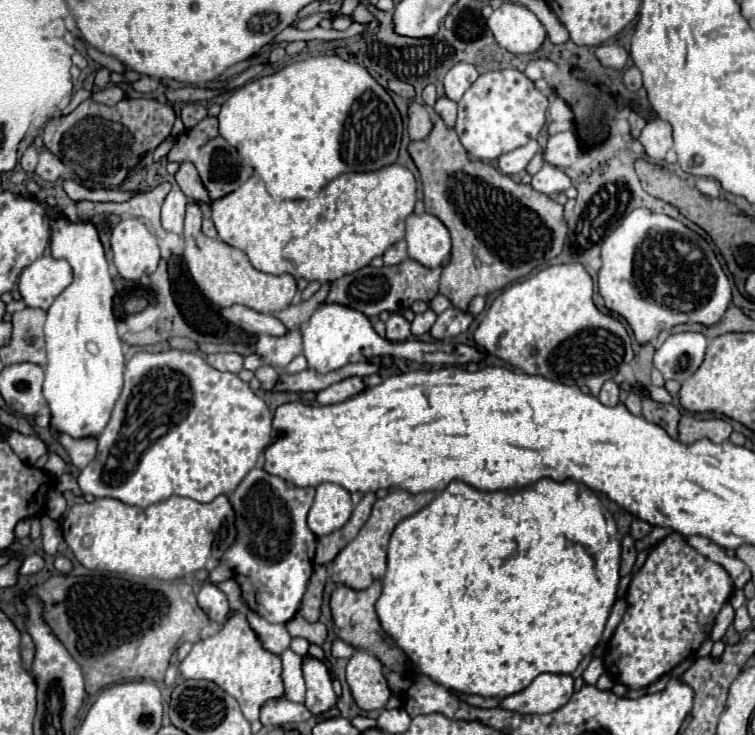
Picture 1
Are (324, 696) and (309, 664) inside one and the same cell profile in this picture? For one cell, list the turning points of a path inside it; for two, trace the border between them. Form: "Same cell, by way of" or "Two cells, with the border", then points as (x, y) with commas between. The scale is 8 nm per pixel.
Same cell, by way of (325, 685)

